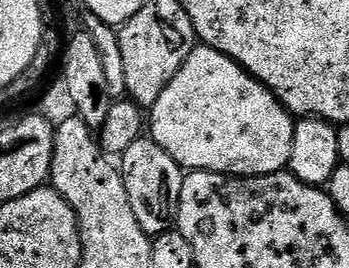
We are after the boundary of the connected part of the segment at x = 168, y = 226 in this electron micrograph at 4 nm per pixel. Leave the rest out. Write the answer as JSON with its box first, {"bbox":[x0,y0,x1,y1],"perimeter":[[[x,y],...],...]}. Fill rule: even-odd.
{"bbox":[119,137,186,237],"perimeter":[[[142,137],[139,141],[135,141],[135,145],[131,145],[131,149],[127,149],[127,153],[119,156],[119,170],[123,177],[123,185],[127,185],[131,210],[135,212],[135,218],[138,219],[143,233],[156,237],[174,230],[179,213],[179,193],[183,193],[183,181],[186,176],[182,167],[152,137]]]}

